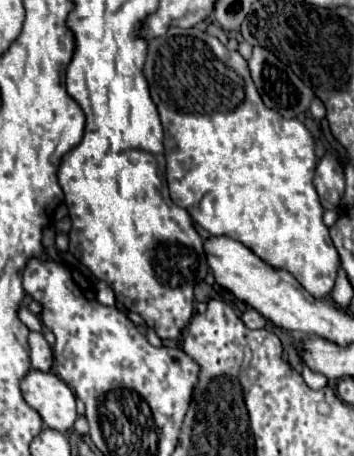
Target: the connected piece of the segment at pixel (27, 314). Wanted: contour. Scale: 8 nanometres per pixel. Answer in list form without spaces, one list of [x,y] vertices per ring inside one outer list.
[[[21,305],[21,307],[19,307],[19,317],[21,317],[21,321],[23,321],[31,331],[41,331],[41,321],[39,321],[39,317],[35,317],[35,315],[27,309],[27,305]]]

